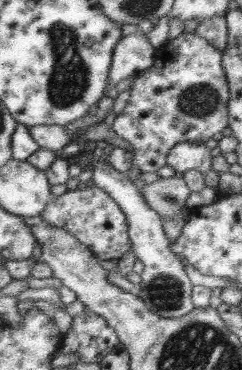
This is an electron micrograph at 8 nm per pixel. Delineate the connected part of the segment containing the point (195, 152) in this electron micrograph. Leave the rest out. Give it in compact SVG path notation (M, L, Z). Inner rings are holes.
M181 142L174 145L167 154L166 165L176 172L185 173L189 170L199 170L206 174L212 169L211 149L200 142Z

